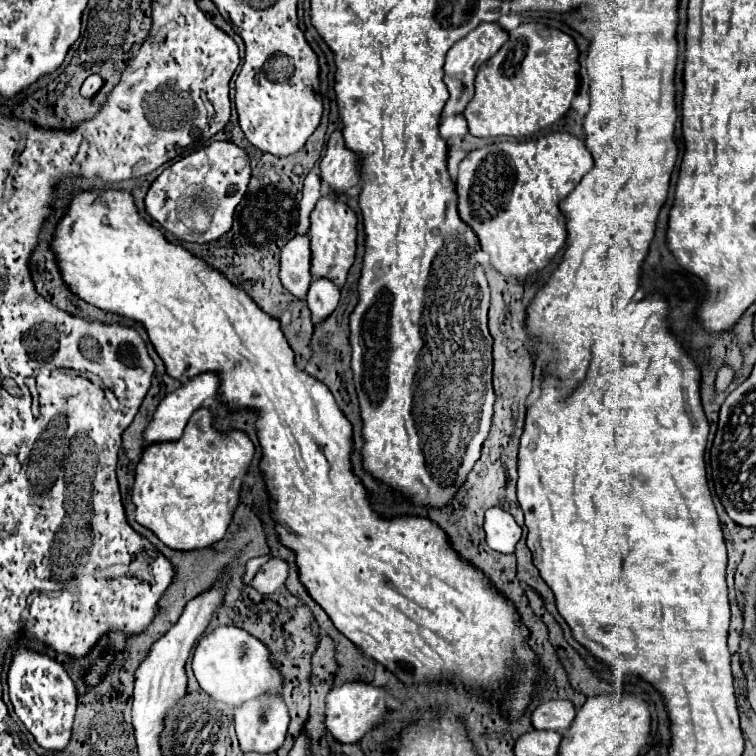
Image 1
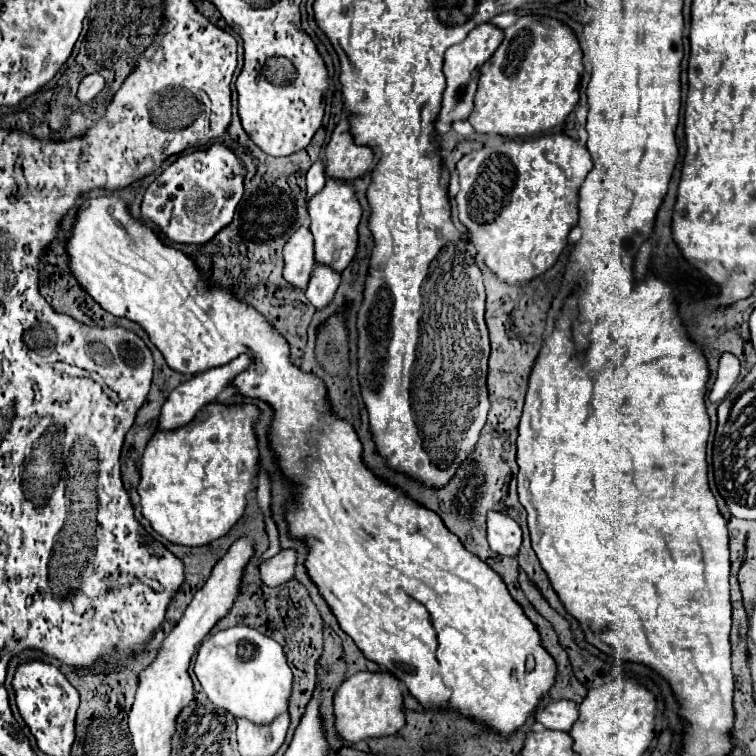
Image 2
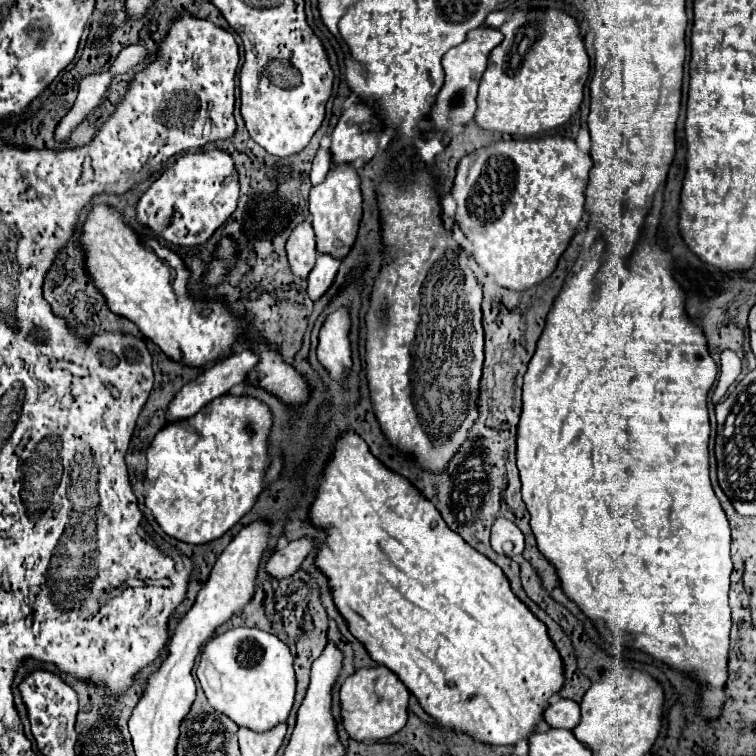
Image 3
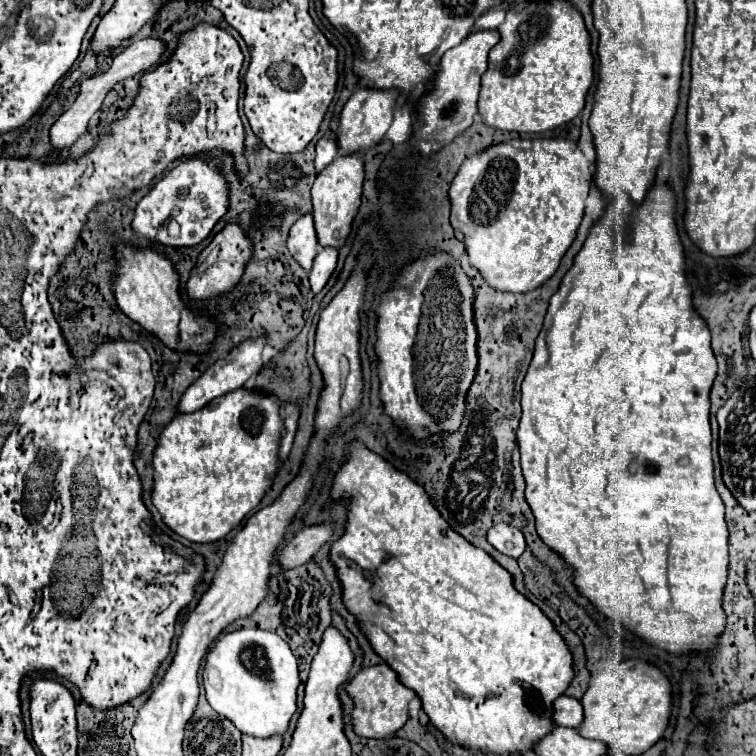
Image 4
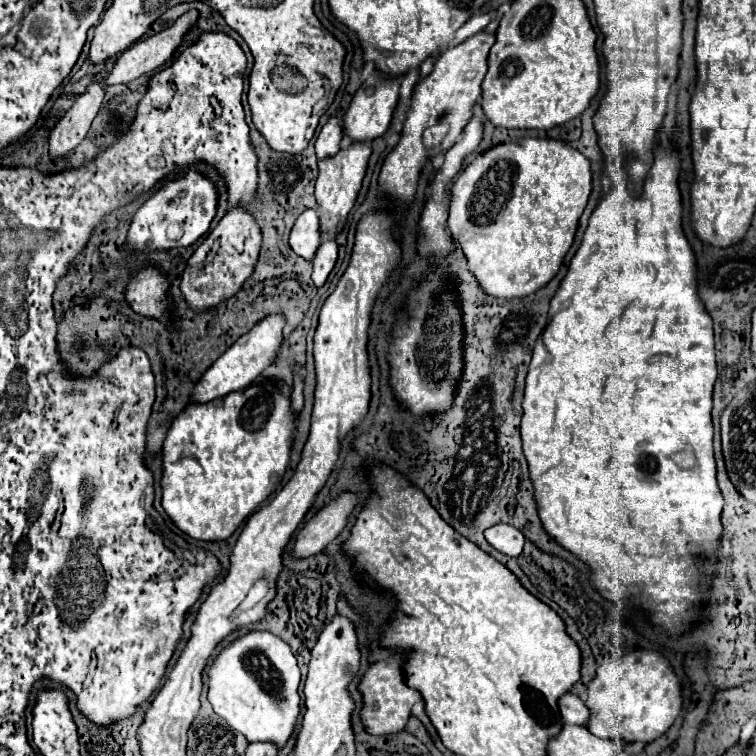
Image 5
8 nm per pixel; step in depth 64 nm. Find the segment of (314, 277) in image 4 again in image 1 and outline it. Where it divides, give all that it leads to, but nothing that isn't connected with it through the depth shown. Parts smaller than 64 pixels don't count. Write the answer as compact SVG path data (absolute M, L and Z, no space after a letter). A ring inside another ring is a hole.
M312 280L310 290L308 290L308 310L310 310L310 318L312 324L320 324L322 320L326 320L338 306L340 300L340 292L338 288L330 282L330 280Z

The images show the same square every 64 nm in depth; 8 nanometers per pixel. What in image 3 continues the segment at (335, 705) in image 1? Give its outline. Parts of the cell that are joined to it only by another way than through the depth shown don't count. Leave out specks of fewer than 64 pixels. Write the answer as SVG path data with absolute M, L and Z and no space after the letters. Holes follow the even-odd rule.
M386 666L354 672L340 686L340 716L344 722L346 734L358 742L384 740L396 734L406 724L408 698L410 698L410 692L406 690L406 686Z

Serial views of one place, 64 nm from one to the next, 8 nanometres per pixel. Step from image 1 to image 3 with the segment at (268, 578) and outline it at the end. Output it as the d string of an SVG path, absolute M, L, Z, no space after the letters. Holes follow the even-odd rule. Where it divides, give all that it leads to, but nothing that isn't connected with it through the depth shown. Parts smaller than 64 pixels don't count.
M302 538L302 540L290 542L286 548L276 550L276 552L270 556L270 560L266 562L264 570L266 570L272 578L276 578L276 580L288 578L288 576L292 576L292 574L300 568L302 560L304 560L304 558L308 556L308 552L312 552L312 550L314 550L314 544L312 544L310 538Z

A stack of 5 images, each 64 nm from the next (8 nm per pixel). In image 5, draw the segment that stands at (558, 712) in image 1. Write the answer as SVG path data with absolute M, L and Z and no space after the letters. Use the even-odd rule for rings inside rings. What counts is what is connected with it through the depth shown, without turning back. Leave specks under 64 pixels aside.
M566 692L560 700L558 700L558 708L560 708L560 716L564 724L586 724L590 718L590 712L586 708L586 704L582 702L580 696Z

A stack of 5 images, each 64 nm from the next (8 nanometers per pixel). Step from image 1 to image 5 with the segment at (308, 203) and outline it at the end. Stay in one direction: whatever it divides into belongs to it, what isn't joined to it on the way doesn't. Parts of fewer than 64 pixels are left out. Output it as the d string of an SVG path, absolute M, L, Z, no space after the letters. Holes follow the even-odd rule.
M332 116L328 120L328 124L324 124L324 128L320 130L316 144L314 144L318 160L326 160L330 156L336 156L336 152L342 148L342 138L344 138L342 122Z

